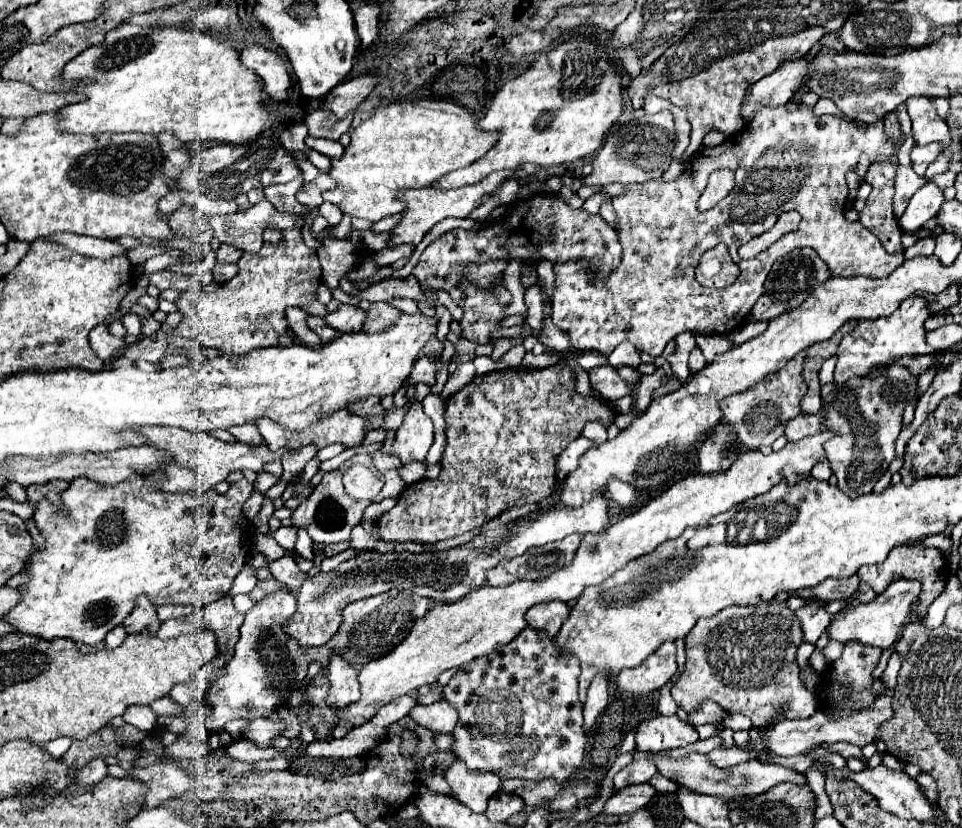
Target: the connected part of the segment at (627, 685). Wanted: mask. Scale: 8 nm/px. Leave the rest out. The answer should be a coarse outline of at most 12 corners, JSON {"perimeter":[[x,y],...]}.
{"perimeter":[[663,642],[639,666],[621,670],[619,688],[659,690],[677,672],[675,642]]}

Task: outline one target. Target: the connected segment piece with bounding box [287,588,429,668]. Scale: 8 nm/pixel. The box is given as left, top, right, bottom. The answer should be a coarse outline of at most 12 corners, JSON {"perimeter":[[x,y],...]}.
{"perimeter":[[393,588],[349,604],[331,644],[299,648],[293,664],[325,666],[333,650],[363,666],[391,652],[429,610]]}

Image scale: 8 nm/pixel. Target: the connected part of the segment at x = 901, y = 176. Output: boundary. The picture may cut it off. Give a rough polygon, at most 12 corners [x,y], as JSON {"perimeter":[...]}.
{"perimeter":[[905,136],[899,148],[895,178],[895,216],[899,218],[911,196],[927,184],[915,174],[909,154],[915,138]]}

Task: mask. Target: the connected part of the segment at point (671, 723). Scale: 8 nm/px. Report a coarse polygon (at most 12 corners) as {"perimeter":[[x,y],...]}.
{"perimeter":[[677,716],[641,720],[637,752],[687,746],[699,736]]}

